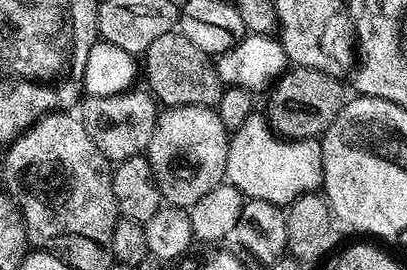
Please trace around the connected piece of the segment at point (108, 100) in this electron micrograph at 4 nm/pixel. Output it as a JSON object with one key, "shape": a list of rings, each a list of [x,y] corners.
{"shape":[[[128,90],[112,96],[87,96],[78,109],[78,119],[85,126],[85,134],[93,138],[93,146],[105,154],[105,158],[112,162],[128,160],[134,156],[142,156],[149,146],[149,138],[155,129],[157,115],[157,101],[150,91],[135,92]]]}

